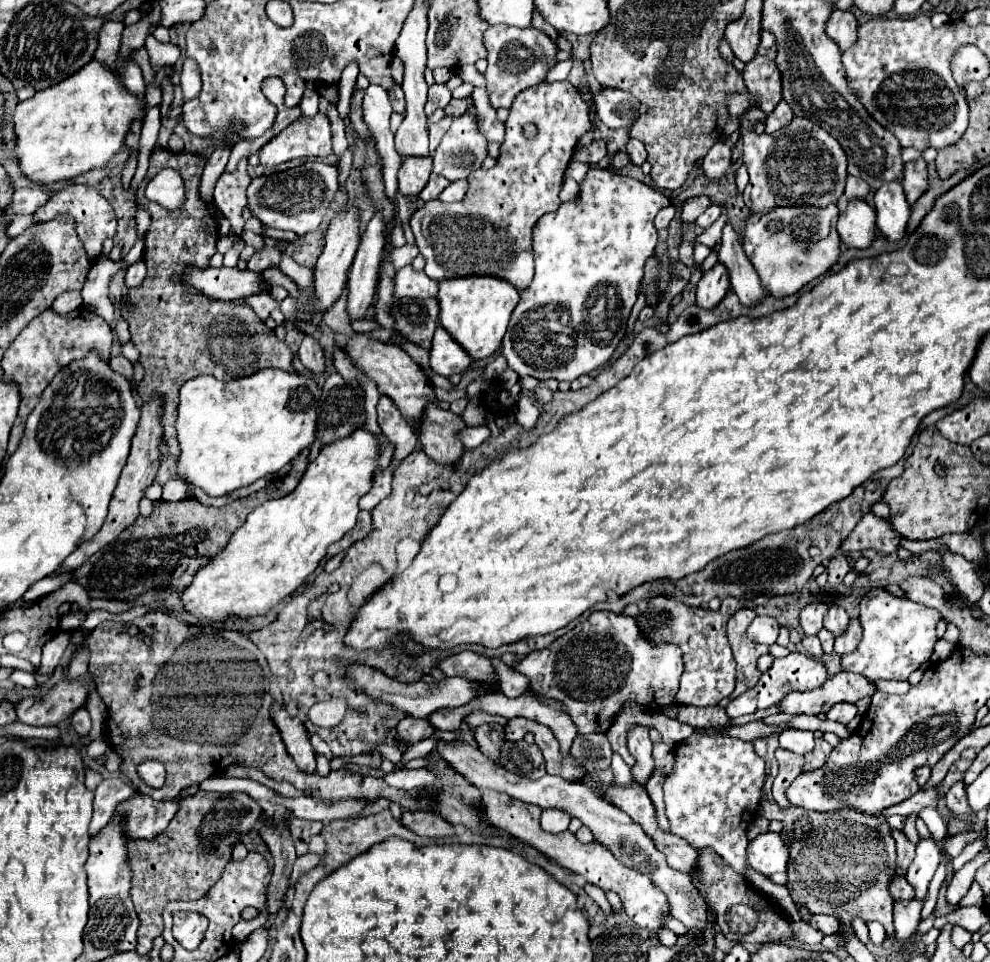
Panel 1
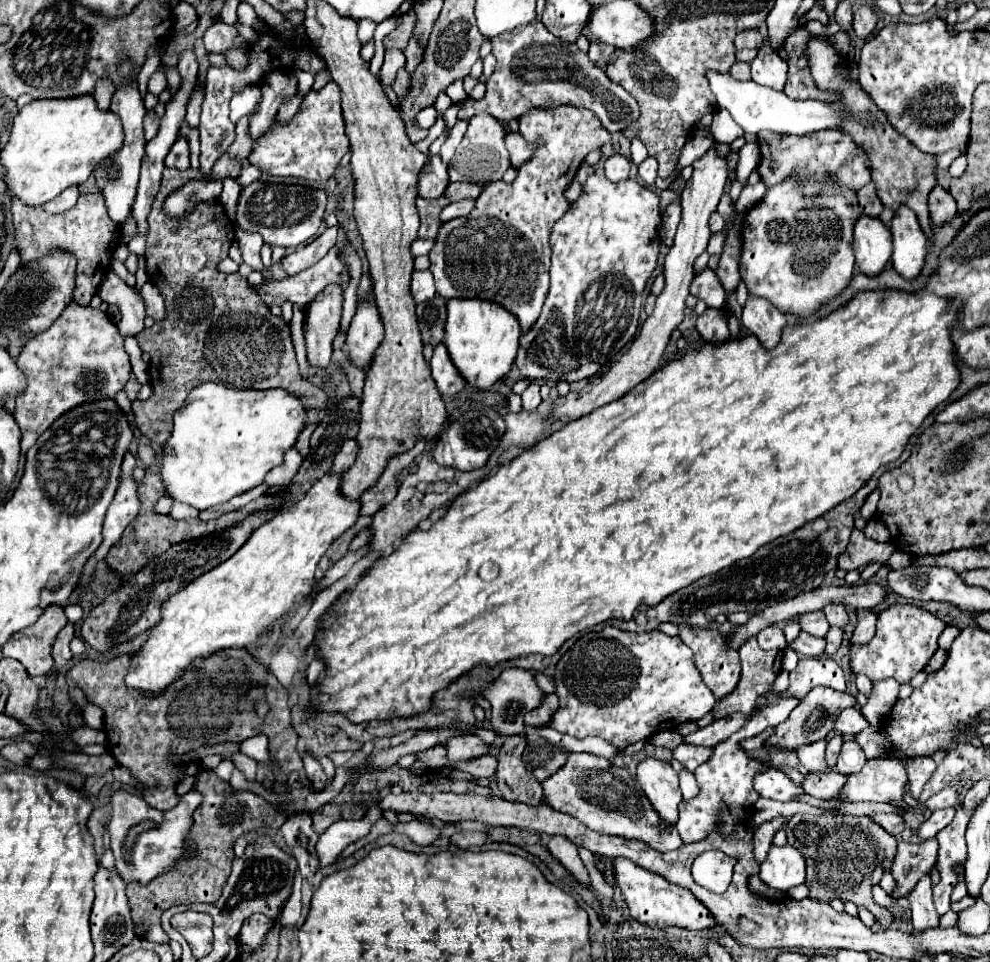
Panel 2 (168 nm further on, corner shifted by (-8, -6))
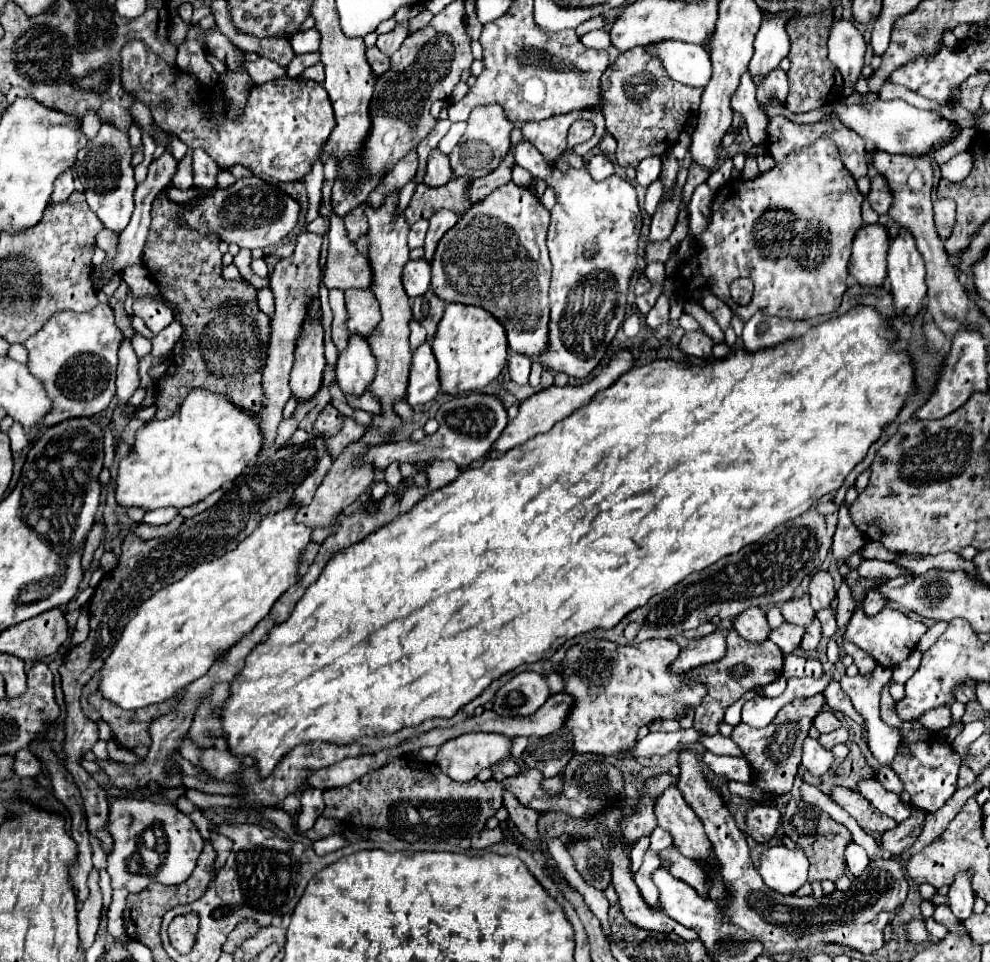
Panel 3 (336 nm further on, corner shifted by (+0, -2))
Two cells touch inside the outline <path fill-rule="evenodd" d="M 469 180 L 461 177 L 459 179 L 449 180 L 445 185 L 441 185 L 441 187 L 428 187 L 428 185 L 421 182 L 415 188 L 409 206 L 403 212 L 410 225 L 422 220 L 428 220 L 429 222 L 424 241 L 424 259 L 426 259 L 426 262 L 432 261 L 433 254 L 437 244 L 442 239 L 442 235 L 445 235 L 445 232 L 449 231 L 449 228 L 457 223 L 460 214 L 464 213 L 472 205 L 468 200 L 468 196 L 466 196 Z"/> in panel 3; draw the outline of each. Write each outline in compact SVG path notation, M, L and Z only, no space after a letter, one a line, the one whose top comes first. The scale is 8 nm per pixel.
M461 177L449 180L441 187L428 187L421 182L415 188L409 206L403 211L410 225L429 220L437 210L445 208L462 214L472 203L466 196L470 179Z
M445 208L435 211L433 216L429 218L424 241L424 259L426 259L426 262L432 261L433 254L437 244L442 239L442 235L445 235L445 232L449 231L449 228L453 227L459 218L460 214Z

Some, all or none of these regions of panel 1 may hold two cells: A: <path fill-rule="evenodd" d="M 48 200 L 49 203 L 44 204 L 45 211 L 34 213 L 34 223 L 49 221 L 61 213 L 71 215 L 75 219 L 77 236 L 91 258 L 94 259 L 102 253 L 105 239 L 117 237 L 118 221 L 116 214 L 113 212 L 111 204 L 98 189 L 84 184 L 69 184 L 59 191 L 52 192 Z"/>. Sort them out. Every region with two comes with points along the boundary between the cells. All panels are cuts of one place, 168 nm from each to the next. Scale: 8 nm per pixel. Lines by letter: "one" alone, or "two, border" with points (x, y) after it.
A: one

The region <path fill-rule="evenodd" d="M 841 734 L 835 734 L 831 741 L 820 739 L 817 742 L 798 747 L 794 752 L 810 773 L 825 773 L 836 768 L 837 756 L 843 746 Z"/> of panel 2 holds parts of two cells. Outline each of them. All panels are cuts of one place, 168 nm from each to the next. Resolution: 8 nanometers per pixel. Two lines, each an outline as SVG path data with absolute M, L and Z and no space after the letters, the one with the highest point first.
M835 734L835 737L833 737L826 745L826 763L831 769L836 768L837 756L839 756L843 742L841 734Z
M825 739L798 747L794 752L797 758L807 768L810 773L825 773L831 768L826 763L826 745Z

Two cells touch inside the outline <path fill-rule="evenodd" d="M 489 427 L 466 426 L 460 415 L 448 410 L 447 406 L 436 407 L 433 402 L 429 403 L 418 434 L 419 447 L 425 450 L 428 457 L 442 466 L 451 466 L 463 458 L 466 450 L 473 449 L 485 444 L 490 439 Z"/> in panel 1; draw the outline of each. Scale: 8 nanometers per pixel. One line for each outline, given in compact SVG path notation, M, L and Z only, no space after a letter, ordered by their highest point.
M431 402L418 434L419 447L439 465L456 464L466 452L466 447L459 438L465 428L466 423L460 415L452 413L447 406L436 407Z
M466 426L465 430L459 434L459 438L466 450L473 449L481 446L481 444L485 444L485 441L490 439L489 430L487 426Z

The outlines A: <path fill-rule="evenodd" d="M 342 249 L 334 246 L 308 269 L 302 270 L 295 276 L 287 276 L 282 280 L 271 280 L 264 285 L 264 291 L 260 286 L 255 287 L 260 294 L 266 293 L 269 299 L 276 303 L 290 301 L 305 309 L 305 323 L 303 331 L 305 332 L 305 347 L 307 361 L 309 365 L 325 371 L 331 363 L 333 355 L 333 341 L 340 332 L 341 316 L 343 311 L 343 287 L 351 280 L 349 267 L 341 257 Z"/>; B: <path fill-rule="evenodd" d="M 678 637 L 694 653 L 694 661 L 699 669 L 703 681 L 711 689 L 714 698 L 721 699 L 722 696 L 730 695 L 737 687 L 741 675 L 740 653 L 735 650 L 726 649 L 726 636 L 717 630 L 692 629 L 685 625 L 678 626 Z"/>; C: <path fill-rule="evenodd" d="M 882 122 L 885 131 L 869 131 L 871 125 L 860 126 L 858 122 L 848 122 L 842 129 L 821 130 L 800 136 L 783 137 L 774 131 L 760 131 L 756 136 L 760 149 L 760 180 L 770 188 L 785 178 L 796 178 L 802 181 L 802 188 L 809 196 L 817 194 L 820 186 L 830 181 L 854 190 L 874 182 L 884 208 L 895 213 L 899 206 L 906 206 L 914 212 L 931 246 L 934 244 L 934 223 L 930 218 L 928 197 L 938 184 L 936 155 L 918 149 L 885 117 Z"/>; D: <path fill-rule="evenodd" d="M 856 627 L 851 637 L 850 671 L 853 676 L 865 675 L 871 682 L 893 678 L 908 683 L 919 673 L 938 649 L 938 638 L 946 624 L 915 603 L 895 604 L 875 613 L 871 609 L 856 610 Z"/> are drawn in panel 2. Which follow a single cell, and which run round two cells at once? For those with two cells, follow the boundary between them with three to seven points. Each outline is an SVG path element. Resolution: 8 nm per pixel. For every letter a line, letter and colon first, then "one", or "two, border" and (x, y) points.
A: two, border (342, 287), (337, 284), (329, 284), (304, 308)
B: one
C: two, border (841, 130), (846, 131), (861, 146), (868, 158), (872, 181)
D: two, border (878, 613), (874, 635), (867, 642), (852, 644)

